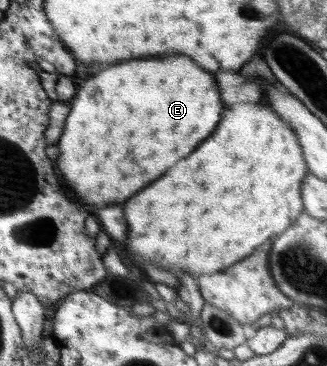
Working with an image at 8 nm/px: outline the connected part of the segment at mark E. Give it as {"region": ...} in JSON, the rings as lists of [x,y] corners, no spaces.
{"region":[[[185,55],[127,61],[107,67],[85,81],[68,104],[70,114],[56,143],[59,148],[57,167],[61,167],[61,175],[65,175],[65,183],[69,183],[69,191],[73,191],[89,211],[109,203],[123,203],[145,185],[153,183],[213,133],[223,111],[213,75],[205,73]]]}

